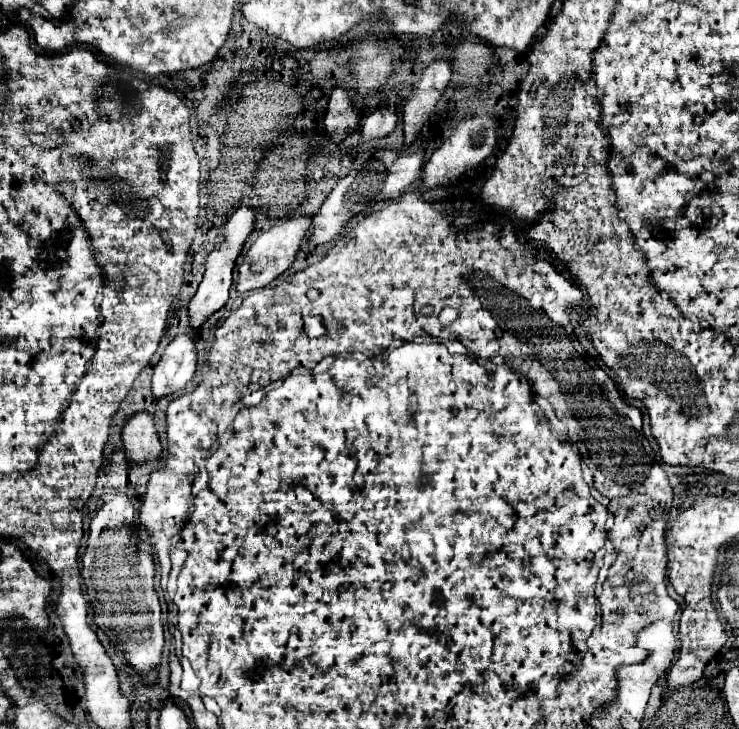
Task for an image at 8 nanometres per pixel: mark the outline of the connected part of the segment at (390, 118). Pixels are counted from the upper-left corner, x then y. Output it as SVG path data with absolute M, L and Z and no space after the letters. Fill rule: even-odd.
M392 108L388 110L374 110L370 116L364 116L362 118L362 140L364 142L372 142L376 138L384 138L388 136L394 128L396 128L396 114Z

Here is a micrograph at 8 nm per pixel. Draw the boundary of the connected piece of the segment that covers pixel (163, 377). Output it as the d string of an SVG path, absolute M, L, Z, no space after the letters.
M180 334L166 346L164 356L154 366L154 376L152 376L154 396L160 400L160 398L166 398L166 396L172 396L176 392L180 392L190 382L194 372L196 372L196 344L194 344L194 338L190 334Z

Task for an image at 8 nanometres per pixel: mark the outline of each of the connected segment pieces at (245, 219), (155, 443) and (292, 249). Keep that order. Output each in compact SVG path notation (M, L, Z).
M238 208L226 222L220 238L218 238L218 246L214 252L210 252L208 262L206 262L206 274L204 280L200 282L198 292L194 294L194 298L188 304L188 316L190 316L190 326L194 330L198 330L214 312L218 312L226 300L228 300L228 290L232 284L232 268L234 262L242 250L242 244L246 242L248 234L254 230L254 210L252 208Z
M144 412L134 414L122 430L122 442L130 466L140 466L152 460L160 460L162 446L150 414Z
M298 216L298 218L282 218L276 222L276 226L272 226L270 230L266 230L264 234L258 236L258 240L252 244L252 248L246 252L242 264L238 266L238 292L248 292L248 290L256 290L262 286L268 286L272 280L276 280L282 272L286 272L290 268L290 264L296 258L296 252L300 248L302 238L306 236L310 228L310 216Z

